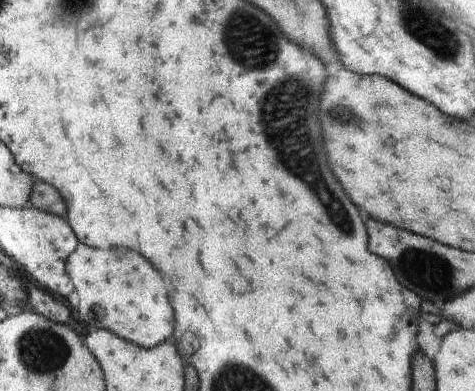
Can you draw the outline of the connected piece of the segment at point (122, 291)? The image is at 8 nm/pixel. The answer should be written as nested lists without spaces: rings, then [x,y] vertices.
[[[78,242],[77,248],[67,257],[65,263],[66,273],[79,297],[77,311],[87,325],[91,325],[95,329],[109,329],[109,331],[117,333],[119,337],[123,337],[125,341],[131,341],[131,343],[139,345],[141,348],[147,347],[147,349],[165,341],[173,333],[175,317],[173,317],[173,309],[167,299],[163,279],[151,267],[151,263],[145,257],[141,257],[139,253],[125,251],[125,249],[113,249],[113,247],[101,251],[101,249],[91,249]]]

